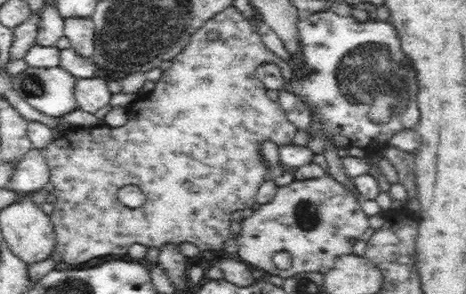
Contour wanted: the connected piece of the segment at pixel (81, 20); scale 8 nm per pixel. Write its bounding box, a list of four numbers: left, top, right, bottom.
[64,17,95,58]

